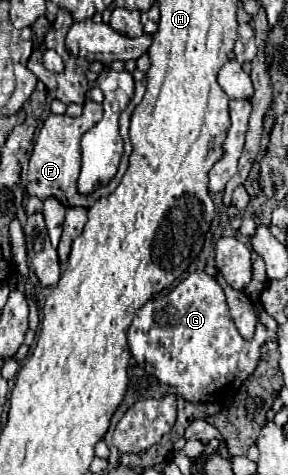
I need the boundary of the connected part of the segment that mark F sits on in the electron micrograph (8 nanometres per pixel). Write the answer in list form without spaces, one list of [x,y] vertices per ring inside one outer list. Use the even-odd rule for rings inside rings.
[[[136,81],[136,91],[134,91],[134,97],[132,101],[128,103],[128,107],[122,111],[120,115],[120,135],[124,139],[124,155],[122,155],[122,161],[120,161],[120,167],[118,167],[118,173],[114,175],[114,179],[110,179],[108,185],[102,185],[98,187],[98,191],[92,191],[90,195],[80,195],[78,193],[78,173],[80,173],[80,137],[94,125],[102,119],[102,105],[100,103],[94,103],[94,101],[86,101],[84,103],[84,111],[80,117],[68,117],[68,115],[48,115],[40,133],[38,133],[38,139],[36,139],[36,145],[34,145],[34,151],[32,151],[32,157],[30,157],[30,167],[28,167],[28,185],[26,185],[26,193],[28,195],[36,195],[40,199],[46,199],[46,197],[56,197],[62,205],[68,205],[68,207],[74,207],[74,205],[80,205],[80,207],[90,207],[98,197],[104,197],[104,195],[110,195],[116,185],[120,183],[126,167],[128,167],[128,157],[132,153],[132,145],[130,145],[130,139],[128,139],[128,125],[130,125],[130,115],[134,111],[134,107],[142,101],[142,95],[146,91],[146,81]]]

